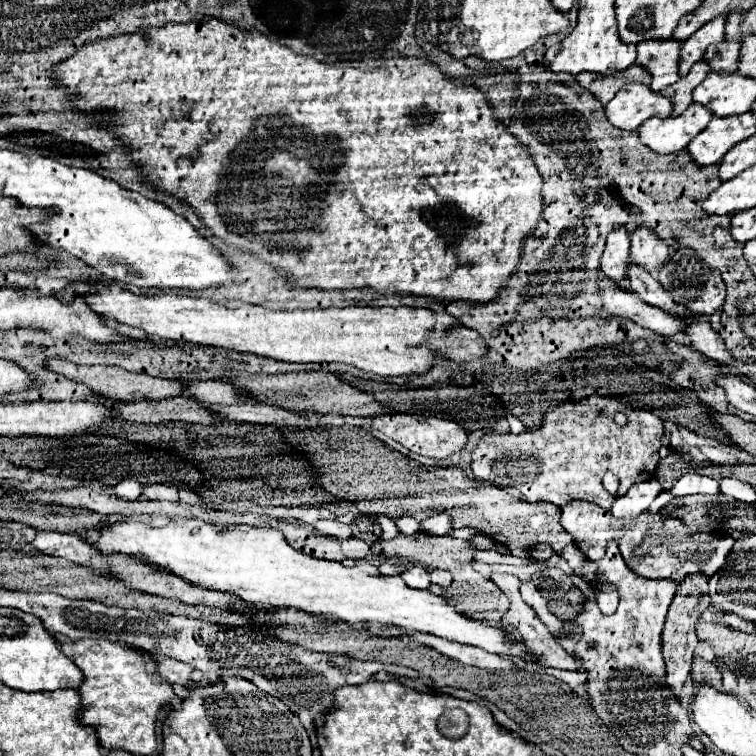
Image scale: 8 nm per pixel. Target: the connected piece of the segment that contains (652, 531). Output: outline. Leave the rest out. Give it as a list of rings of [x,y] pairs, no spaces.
[[[572,500],[562,507],[560,523],[566,527],[568,533],[572,533],[574,543],[582,547],[584,555],[590,561],[600,561],[605,555],[606,543],[610,539],[616,539],[626,565],[644,579],[682,581],[682,577],[694,572],[711,577],[723,567],[732,545],[736,542],[731,537],[694,531],[686,527],[680,519],[660,513],[658,515],[642,513],[638,517],[616,519],[610,511],[598,507],[596,503],[583,500]]]

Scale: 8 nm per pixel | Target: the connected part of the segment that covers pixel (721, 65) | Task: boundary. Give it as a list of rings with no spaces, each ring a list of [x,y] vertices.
[[[720,41],[706,49],[704,59],[714,73],[734,73],[738,69],[740,41]]]

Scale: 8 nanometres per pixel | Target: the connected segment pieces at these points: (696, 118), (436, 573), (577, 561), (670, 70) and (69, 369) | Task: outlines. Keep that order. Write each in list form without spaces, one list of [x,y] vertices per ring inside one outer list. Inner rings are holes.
[[[692,103],[680,117],[668,117],[662,121],[658,117],[652,117],[644,121],[638,127],[638,137],[642,145],[652,149],[654,153],[680,153],[682,149],[686,149],[690,139],[708,125],[710,119],[712,115],[706,107]]]
[[[416,561],[416,565],[428,569],[428,573],[430,573],[430,581],[436,583],[436,585],[442,585],[442,583],[450,583],[450,581],[452,581],[452,577],[450,577],[448,571],[440,571],[440,569],[434,569],[434,567],[428,567],[428,565],[422,565],[422,561]]]
[[[568,545],[562,553],[558,553],[562,559],[566,559],[570,563],[572,569],[578,569],[584,563],[584,555],[580,553],[580,549],[576,545]]]
[[[674,39],[668,41],[642,41],[636,45],[638,57],[636,65],[642,65],[652,75],[650,89],[660,91],[668,85],[674,85],[678,75],[678,59],[680,59],[680,43]]]
[[[50,359],[46,363],[46,367],[52,369],[54,373],[58,373],[58,375],[70,379],[70,381],[76,381],[76,383],[86,385],[92,393],[102,395],[102,397],[112,399],[112,401],[166,399],[166,397],[176,397],[176,395],[182,395],[184,393],[184,383],[182,381],[170,381],[170,379],[150,377],[150,375],[144,375],[144,373],[132,373],[132,371],[122,369],[122,367],[108,367],[108,365],[92,365],[92,367],[86,367],[86,365],[76,365],[72,361],[66,361],[66,359]]]

